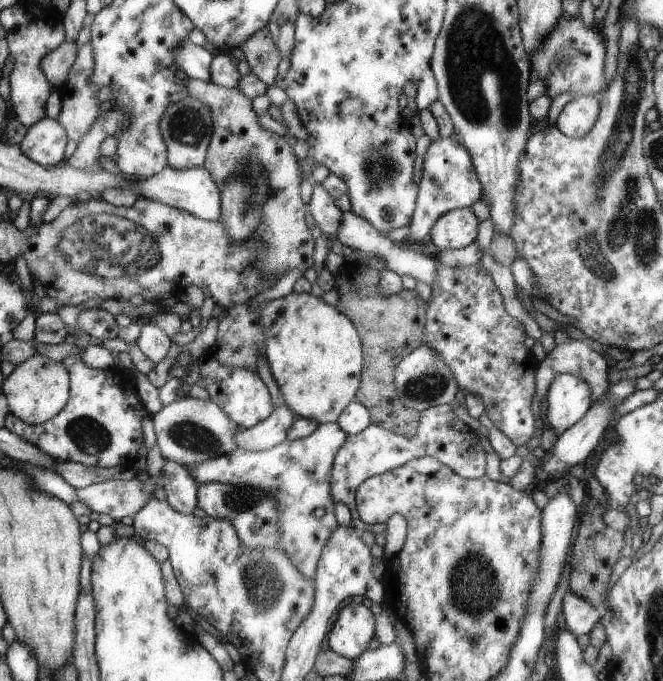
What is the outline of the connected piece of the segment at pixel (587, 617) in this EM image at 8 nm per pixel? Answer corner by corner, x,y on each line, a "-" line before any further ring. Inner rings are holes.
570,590
563,597
561,610
567,628
577,637
584,634
589,635
602,615
601,610
597,609
590,601

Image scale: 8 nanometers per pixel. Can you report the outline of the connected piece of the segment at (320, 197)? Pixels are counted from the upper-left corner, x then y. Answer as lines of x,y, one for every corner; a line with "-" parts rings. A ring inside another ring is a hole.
312,182
314,185
313,194
310,203
308,204
310,213
312,213
313,221
320,227
320,230
325,236
332,234
336,237
336,232
340,228
342,222
343,210
336,206
332,197
320,182

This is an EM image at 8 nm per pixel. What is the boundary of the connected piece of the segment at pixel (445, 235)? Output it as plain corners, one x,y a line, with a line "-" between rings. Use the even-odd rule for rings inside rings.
468,207
455,208
436,219
430,229
435,250
460,249
471,245
479,236
478,218

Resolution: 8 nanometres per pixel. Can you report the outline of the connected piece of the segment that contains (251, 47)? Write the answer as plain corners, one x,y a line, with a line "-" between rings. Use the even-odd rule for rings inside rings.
264,27
258,33
252,34
240,50
244,52
250,70
267,86
276,82
277,68
280,64
280,50
276,48
270,30

